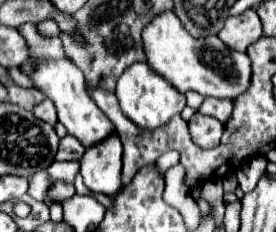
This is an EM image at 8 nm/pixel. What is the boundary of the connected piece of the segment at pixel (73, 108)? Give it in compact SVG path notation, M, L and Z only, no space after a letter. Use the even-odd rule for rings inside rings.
M33 23L21 25L19 33L27 39L27 43L31 47L31 57L37 59L37 71L31 75L31 79L55 103L57 117L65 125L67 133L77 137L85 149L107 139L115 131L115 127L111 125L107 115L103 115L101 109L93 103L93 99L87 95L85 77L83 77L81 69L65 55L63 47L61 47L61 39L59 37L51 37L51 39L41 37Z

